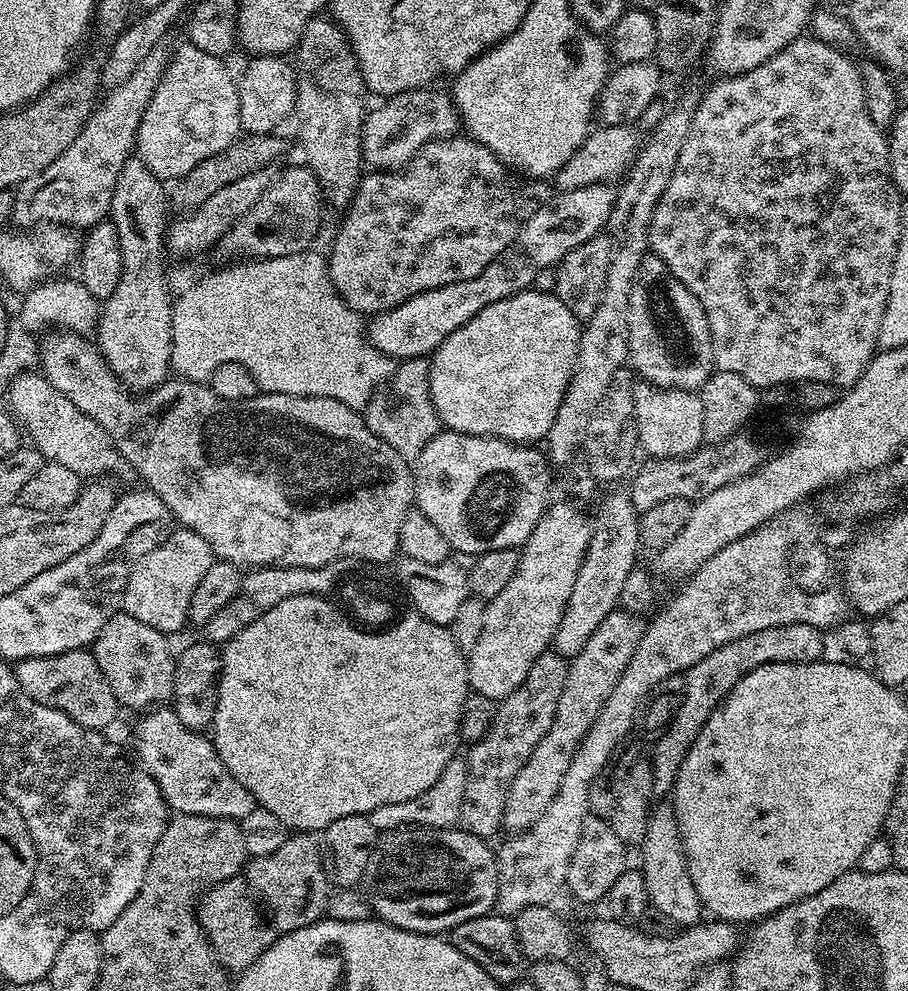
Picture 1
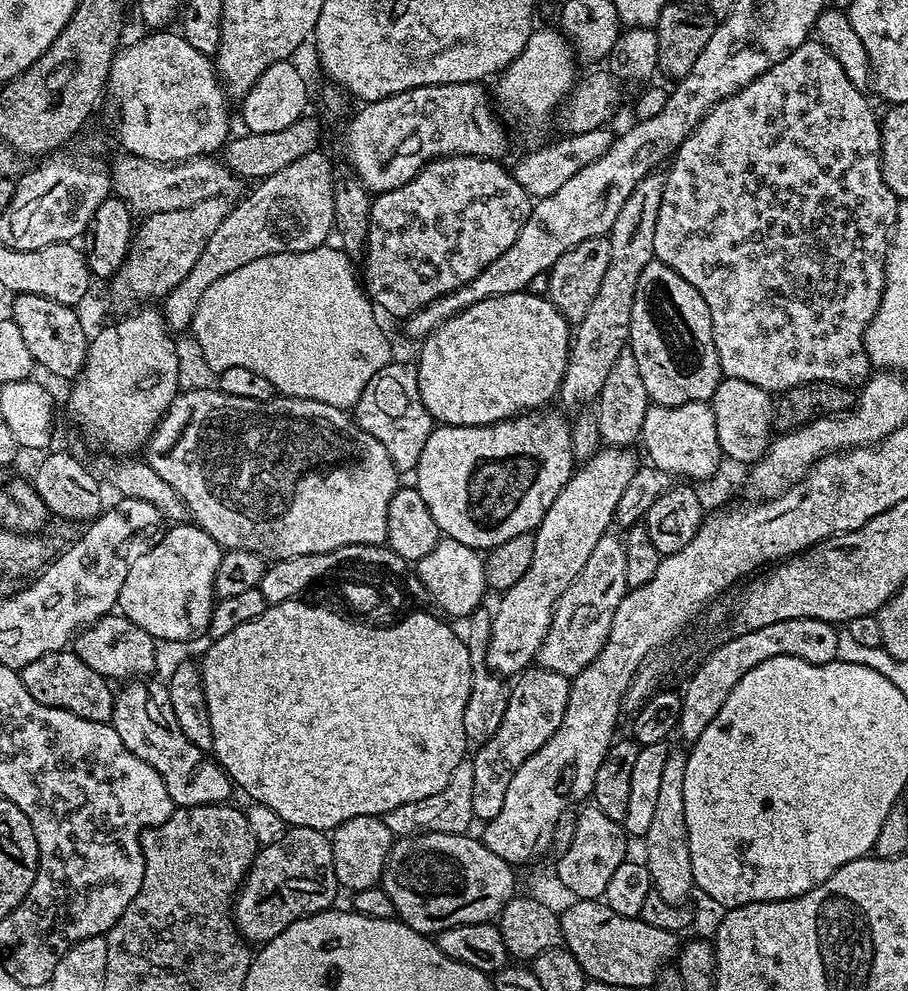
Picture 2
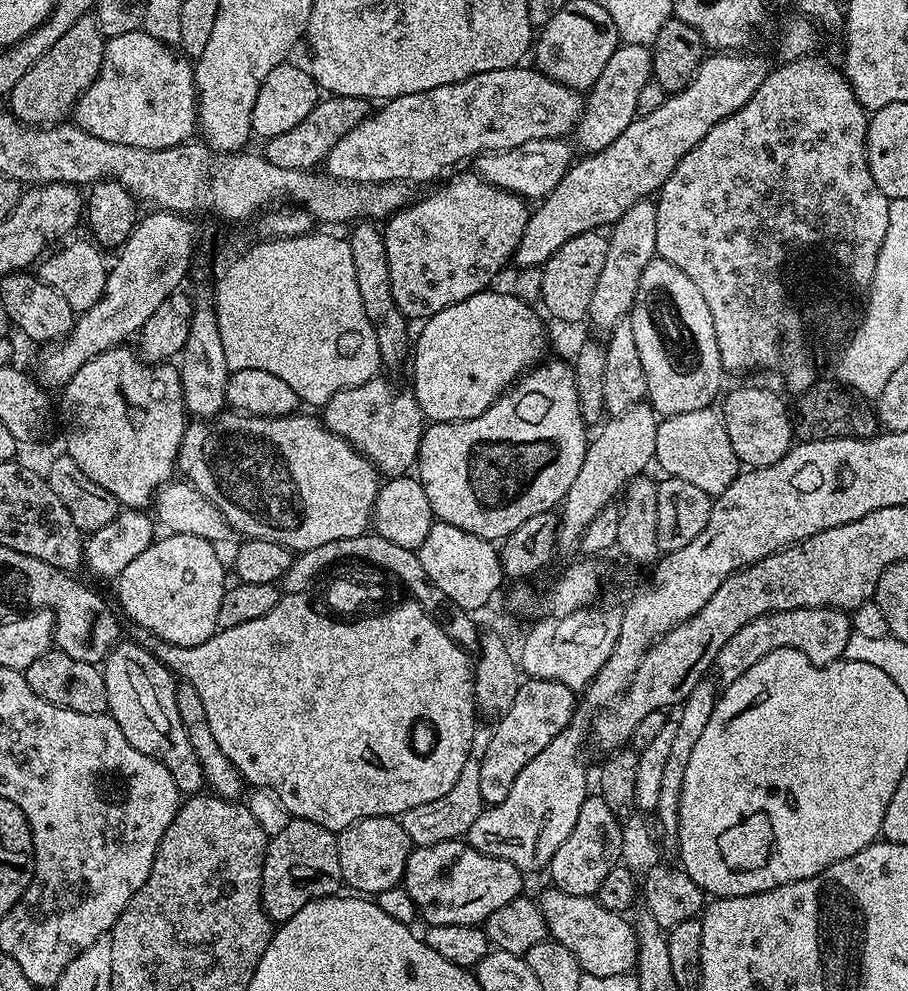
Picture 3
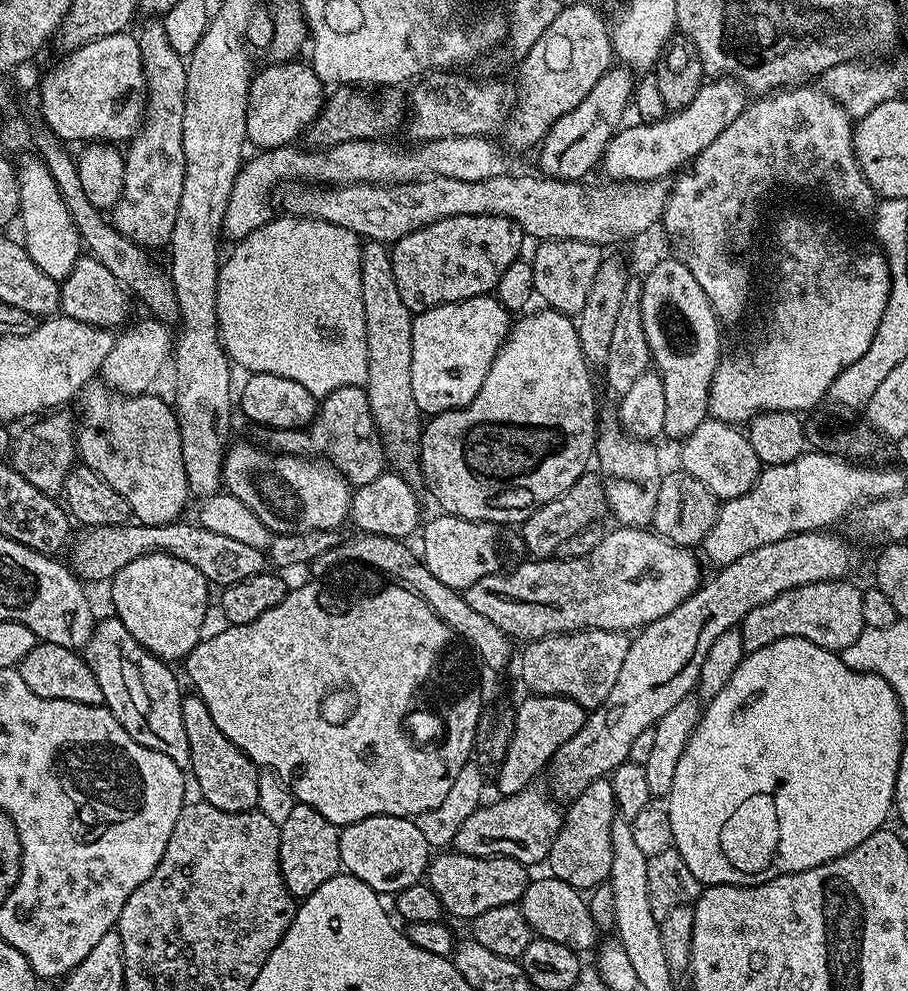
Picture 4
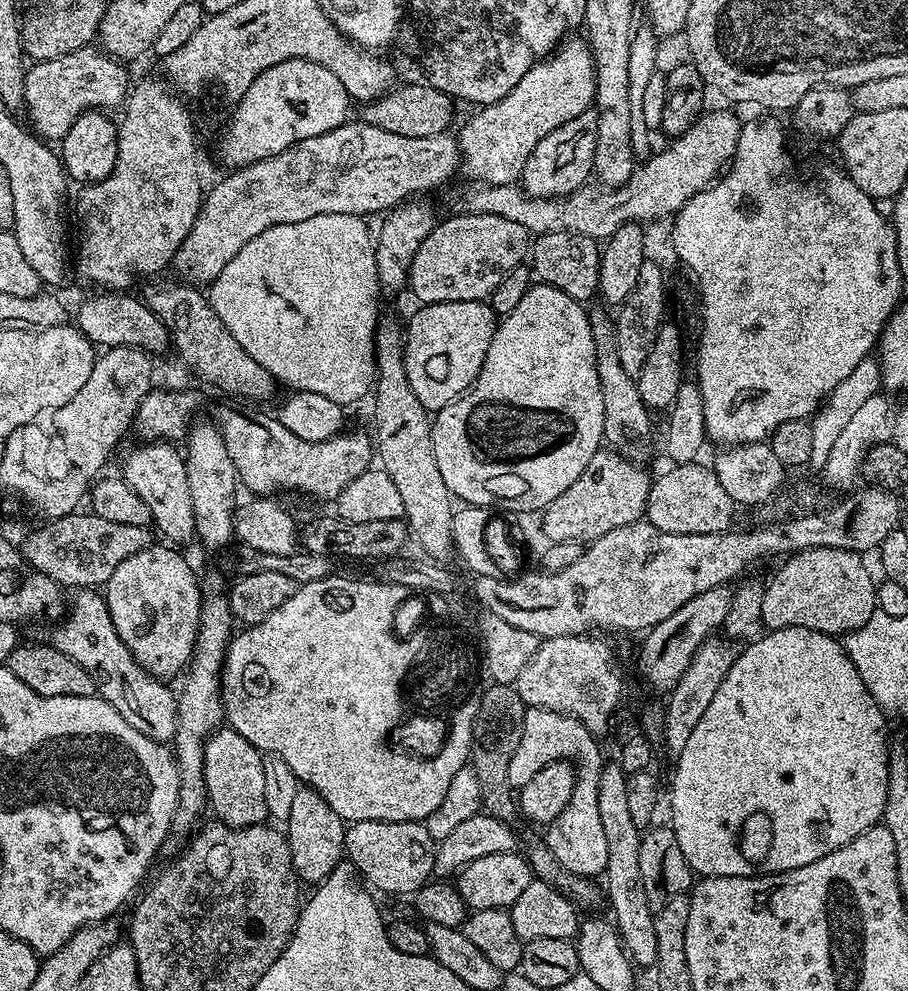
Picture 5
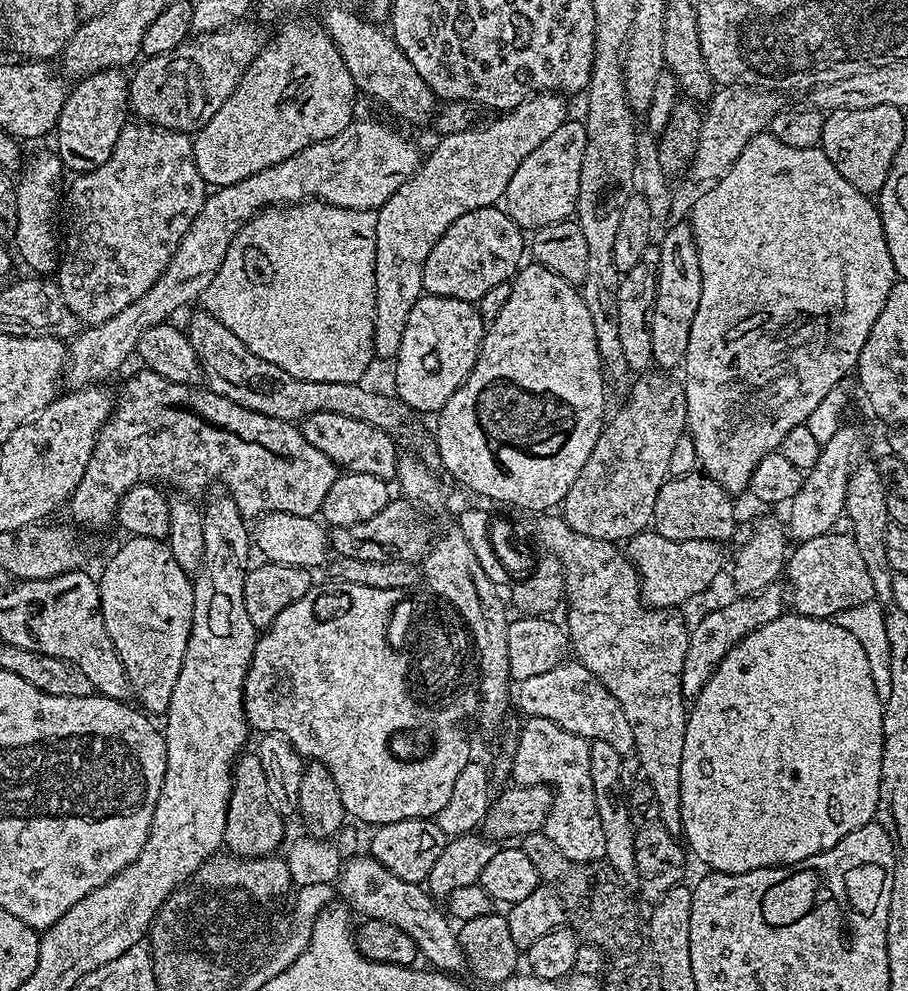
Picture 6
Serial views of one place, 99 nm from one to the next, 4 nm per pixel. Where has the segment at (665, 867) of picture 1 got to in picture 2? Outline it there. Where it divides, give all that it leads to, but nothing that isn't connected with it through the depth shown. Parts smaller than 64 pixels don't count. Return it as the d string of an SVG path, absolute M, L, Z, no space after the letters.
M669 751L666 767L662 770L654 818L650 821L650 830L646 830L642 838L646 844L646 862L651 887L666 903L675 905L683 905L687 901L687 896L694 892L688 823L686 822L686 801L682 794L682 782L686 782L687 761L687 751Z

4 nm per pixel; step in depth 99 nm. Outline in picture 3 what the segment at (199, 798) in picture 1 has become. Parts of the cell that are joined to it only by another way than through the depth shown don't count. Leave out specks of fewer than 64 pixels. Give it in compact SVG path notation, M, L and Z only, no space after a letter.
M117 643L102 662L106 694L108 695L107 711L118 722L126 742L134 750L161 760L172 771L174 782L182 794L196 794L205 787L204 771L190 746L190 738L178 718L176 701L177 681L173 673L162 661L157 660L147 647L140 644Z

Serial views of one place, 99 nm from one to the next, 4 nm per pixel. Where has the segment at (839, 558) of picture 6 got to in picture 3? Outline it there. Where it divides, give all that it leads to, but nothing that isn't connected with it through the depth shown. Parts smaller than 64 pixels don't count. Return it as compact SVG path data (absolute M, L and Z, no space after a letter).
M799 608L798 610L782 610L768 612L764 616L754 618L718 650L714 672L720 675L719 683L727 686L733 684L754 662L762 662L766 654L783 648L796 648L810 662L815 664L832 664L841 659L846 650L846 642L852 637L852 622L847 611L839 608Z

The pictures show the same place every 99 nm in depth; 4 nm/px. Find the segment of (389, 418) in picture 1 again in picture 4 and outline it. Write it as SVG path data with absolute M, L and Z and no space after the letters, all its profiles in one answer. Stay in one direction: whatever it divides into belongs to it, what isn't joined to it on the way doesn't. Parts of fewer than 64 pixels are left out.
M346 386L323 397L318 404L316 419L307 430L276 430L271 435L277 449L293 456L320 458L327 454L352 486L374 482L374 478L386 470L384 442L376 429L376 419L372 417L368 394L363 387Z

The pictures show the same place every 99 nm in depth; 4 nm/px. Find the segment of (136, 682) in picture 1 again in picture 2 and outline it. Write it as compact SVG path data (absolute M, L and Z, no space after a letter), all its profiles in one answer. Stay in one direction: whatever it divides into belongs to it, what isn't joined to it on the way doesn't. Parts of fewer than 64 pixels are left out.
M119 614L103 616L96 623L81 628L76 633L70 648L78 658L82 658L82 662L86 662L86 666L90 666L90 670L94 670L109 682L148 678L155 673L152 671L156 668L157 641L153 640L150 634L146 634L142 626L134 626L134 622Z

